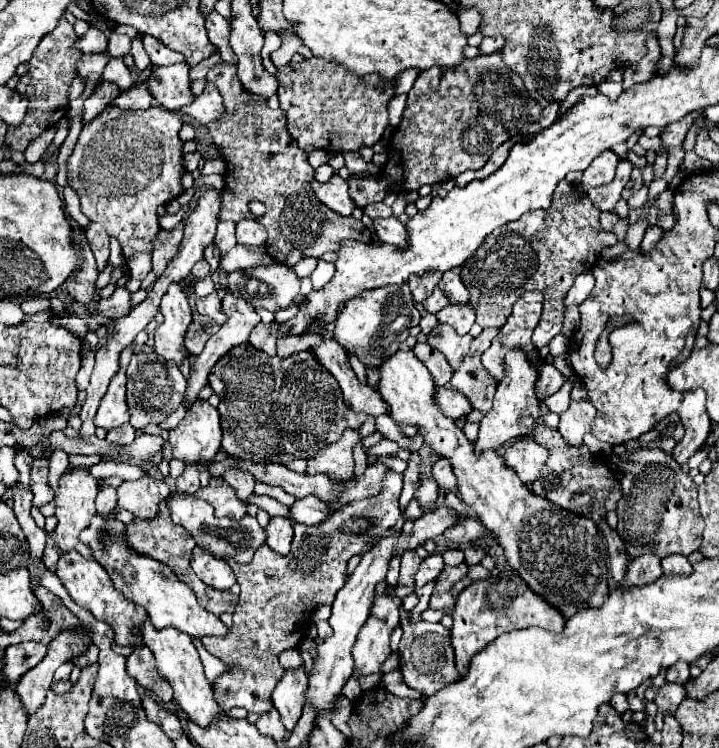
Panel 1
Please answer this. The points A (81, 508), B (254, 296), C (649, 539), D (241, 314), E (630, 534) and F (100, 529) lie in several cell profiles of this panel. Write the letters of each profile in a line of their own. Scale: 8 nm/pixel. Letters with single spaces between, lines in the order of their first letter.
A
B
C E
D
F

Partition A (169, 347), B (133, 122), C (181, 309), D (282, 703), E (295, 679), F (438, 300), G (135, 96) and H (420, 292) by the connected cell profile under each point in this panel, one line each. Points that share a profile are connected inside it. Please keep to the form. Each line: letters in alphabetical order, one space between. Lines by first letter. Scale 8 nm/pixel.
A C
B
D E
F
G
H

